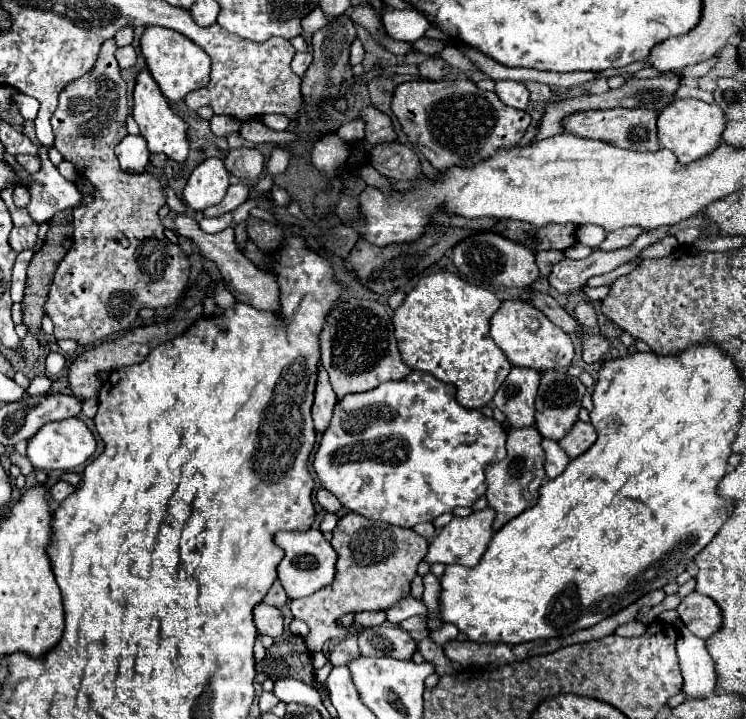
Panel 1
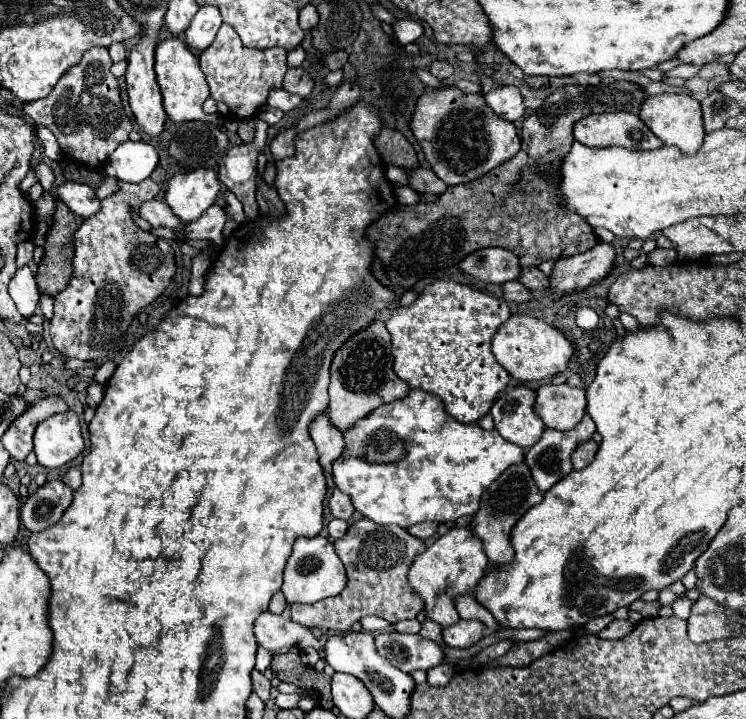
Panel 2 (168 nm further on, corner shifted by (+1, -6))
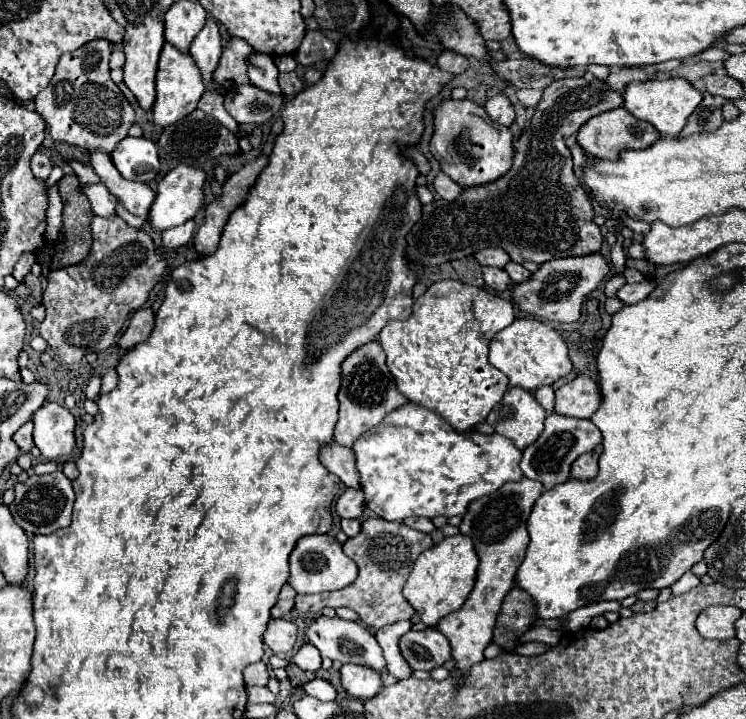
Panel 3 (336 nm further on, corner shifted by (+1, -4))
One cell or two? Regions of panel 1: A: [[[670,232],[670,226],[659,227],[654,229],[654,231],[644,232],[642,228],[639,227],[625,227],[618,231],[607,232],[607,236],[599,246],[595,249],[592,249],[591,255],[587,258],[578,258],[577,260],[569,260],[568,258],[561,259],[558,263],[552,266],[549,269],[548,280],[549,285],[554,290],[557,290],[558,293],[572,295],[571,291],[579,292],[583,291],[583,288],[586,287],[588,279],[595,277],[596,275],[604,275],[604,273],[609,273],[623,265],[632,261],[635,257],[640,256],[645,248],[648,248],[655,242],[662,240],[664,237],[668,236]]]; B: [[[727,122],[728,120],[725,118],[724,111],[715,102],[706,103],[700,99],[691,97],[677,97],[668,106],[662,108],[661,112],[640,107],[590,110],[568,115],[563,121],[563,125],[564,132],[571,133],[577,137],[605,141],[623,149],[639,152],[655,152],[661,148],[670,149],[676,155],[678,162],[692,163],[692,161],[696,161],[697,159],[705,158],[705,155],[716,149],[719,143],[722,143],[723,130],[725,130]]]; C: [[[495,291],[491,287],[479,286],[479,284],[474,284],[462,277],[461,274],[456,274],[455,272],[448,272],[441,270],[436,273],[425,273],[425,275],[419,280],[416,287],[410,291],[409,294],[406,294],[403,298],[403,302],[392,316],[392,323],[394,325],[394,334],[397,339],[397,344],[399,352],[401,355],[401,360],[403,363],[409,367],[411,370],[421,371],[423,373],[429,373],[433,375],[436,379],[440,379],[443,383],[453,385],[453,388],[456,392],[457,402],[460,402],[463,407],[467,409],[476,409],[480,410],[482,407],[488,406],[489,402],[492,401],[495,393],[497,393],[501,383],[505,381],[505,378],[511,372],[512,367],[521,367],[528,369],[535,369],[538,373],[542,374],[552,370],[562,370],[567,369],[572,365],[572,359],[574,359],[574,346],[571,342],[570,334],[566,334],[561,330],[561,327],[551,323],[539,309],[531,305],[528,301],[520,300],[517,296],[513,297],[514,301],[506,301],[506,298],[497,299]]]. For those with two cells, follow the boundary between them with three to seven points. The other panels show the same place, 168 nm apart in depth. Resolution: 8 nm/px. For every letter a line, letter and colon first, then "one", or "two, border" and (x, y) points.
A: two, border (643, 232), (628, 246), (614, 250), (596, 248)
B: two, border (658, 112), (656, 116), (657, 137), (662, 147)
C: two, border (502, 299), (498, 309), (489, 319), (488, 334), (512, 366)

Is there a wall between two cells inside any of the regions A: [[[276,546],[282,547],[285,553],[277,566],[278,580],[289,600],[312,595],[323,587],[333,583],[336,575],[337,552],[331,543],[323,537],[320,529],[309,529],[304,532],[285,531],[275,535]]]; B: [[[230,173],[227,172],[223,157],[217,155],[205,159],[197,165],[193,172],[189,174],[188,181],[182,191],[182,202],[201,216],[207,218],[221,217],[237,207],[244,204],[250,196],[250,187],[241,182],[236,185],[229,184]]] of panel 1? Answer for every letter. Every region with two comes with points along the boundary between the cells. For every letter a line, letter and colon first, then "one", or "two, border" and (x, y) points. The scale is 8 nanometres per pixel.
A: one
B: two, border (230, 185), (220, 201), (209, 206), (200, 214)

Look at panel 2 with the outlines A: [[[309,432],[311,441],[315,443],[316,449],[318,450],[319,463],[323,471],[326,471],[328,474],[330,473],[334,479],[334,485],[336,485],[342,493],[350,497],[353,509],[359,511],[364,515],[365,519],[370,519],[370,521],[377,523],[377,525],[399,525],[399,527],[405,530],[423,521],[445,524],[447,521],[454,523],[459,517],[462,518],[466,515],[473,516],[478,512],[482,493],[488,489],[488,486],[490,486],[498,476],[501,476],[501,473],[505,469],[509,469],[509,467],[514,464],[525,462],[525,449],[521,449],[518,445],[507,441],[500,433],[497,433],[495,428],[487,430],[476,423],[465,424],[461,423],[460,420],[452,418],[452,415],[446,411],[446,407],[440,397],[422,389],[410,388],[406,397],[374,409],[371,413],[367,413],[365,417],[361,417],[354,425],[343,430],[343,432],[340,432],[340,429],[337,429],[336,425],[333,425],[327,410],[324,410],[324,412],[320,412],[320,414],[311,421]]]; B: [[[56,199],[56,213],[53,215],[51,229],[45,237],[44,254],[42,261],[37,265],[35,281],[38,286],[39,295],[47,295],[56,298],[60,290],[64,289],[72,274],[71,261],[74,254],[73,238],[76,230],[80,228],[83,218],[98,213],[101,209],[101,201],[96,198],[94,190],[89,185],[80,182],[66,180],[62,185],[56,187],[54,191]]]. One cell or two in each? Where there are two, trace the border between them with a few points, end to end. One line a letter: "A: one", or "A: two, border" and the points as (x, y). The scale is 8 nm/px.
A: two, border (343, 432), (344, 446), (340, 454), (331, 463), (331, 473)
B: two, border (57, 202), (61, 200), (73, 213), (83, 217)

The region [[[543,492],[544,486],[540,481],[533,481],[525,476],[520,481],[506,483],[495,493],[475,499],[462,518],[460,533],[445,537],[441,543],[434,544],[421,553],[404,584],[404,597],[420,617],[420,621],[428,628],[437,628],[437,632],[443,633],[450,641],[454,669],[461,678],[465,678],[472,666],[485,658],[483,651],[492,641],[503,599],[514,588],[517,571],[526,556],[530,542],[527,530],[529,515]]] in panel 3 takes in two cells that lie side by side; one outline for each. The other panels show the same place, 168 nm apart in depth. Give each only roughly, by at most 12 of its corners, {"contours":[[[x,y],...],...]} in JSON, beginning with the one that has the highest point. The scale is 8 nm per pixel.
{"contours":[[[525,476],[475,499],[460,533],[478,554],[464,605],[440,620],[454,669],[485,658],[543,492]],[[463,533],[420,554],[403,594],[426,627],[464,605],[476,582]]]}

